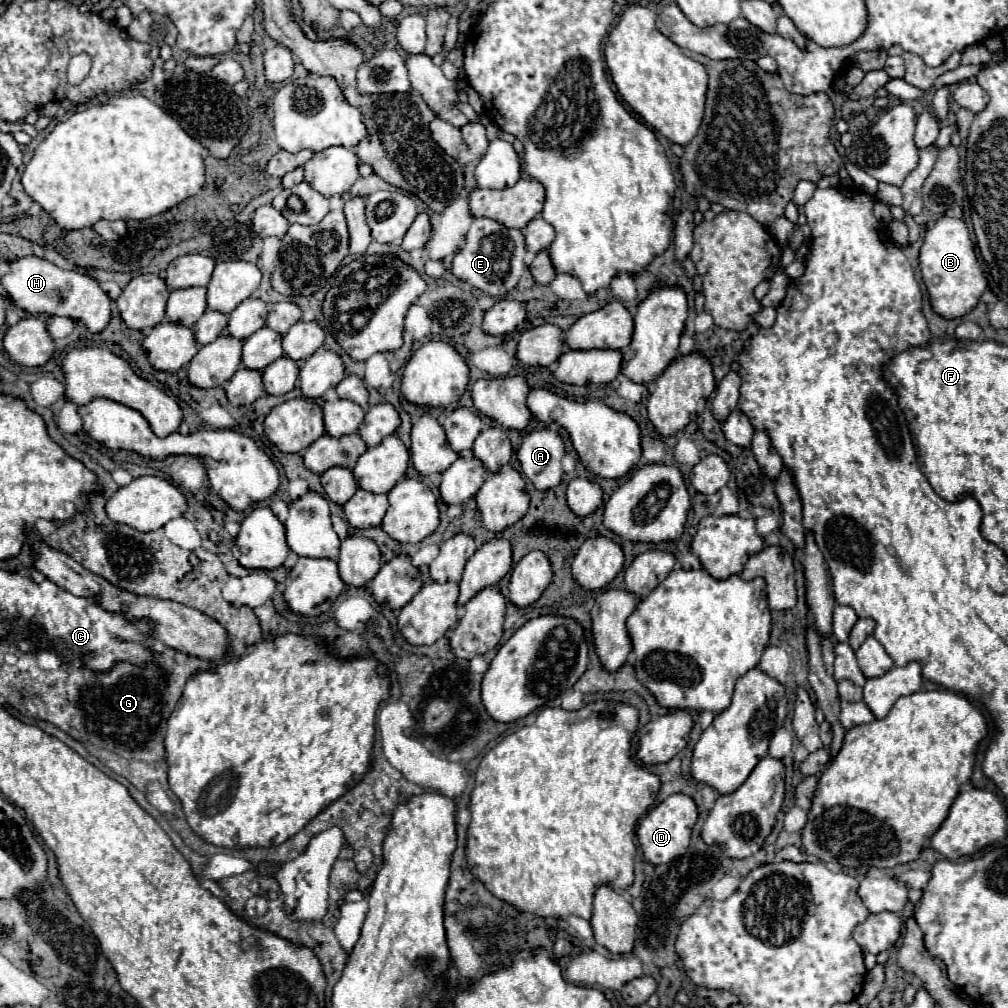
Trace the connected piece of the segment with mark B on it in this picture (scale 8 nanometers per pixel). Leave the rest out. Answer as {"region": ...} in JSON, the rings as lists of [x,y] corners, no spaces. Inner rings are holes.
{"region":[[[944,215],[926,231],[924,245],[920,249],[920,271],[930,295],[932,309],[946,319],[958,319],[970,313],[976,307],[980,295],[986,291],[986,279],[976,259],[974,243],[962,219]]]}

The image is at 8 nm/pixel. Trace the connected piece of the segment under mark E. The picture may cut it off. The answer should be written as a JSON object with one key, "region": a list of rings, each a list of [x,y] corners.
{"region":[[[474,219],[470,231],[466,233],[464,247],[454,255],[452,275],[460,281],[466,281],[470,287],[476,287],[492,297],[506,297],[520,281],[524,273],[524,235],[518,229],[506,229],[504,225],[492,219]]]}

